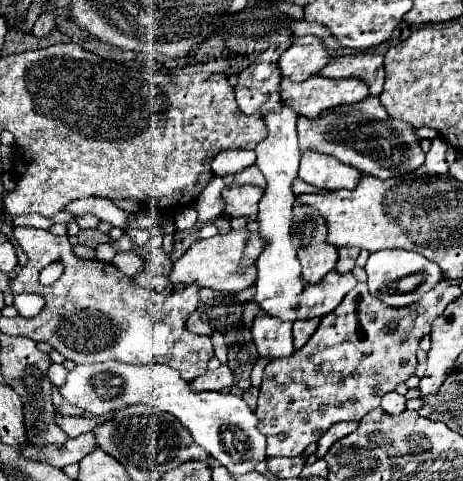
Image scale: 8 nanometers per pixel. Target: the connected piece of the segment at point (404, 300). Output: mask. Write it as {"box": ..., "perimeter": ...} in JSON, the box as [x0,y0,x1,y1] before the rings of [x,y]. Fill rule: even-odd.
{"box":[365,249,443,307],"perimeter":[[[385,249],[385,251],[371,253],[369,259],[367,259],[367,265],[365,265],[365,271],[369,275],[367,285],[369,285],[371,295],[375,295],[379,301],[383,301],[383,303],[387,303],[391,307],[409,307],[411,303],[421,299],[427,291],[431,291],[431,287],[435,287],[435,283],[439,283],[443,279],[443,273],[441,273],[437,263],[429,261],[427,257],[423,257],[417,251],[405,251],[405,249]],[[409,273],[421,273],[423,275],[423,283],[415,291],[411,291],[411,293],[399,293],[395,283],[401,277],[409,275]]]}

